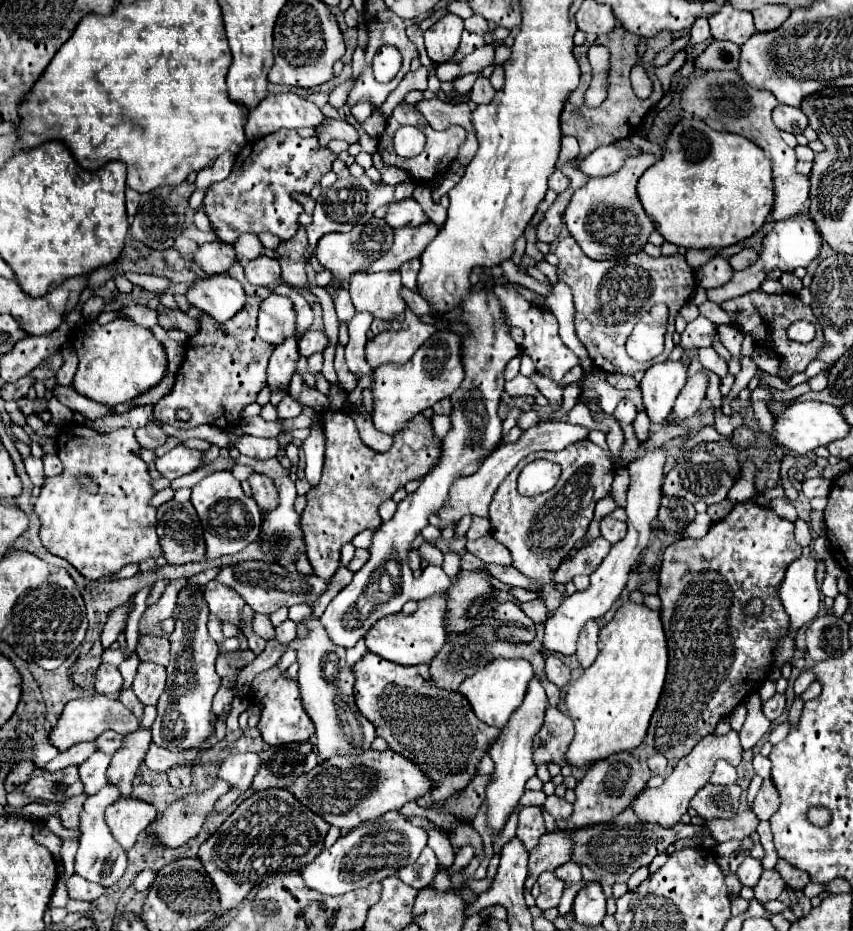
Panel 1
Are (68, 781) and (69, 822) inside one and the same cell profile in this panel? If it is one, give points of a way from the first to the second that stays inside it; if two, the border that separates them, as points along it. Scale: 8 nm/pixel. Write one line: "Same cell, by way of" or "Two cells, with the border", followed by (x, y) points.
Two cells, with the border (61, 803), (64, 800), (67, 800), (68, 798), (79, 796), (80, 794), (84, 793)

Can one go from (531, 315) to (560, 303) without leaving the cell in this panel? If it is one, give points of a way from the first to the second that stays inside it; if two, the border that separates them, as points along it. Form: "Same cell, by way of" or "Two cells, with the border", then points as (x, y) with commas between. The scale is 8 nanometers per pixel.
Two cells, with the border (543, 307), (545, 309), (548, 309), (548, 312), (551, 312), (558, 319), (560, 338), (562, 339), (562, 342), (578, 357), (579, 364)

